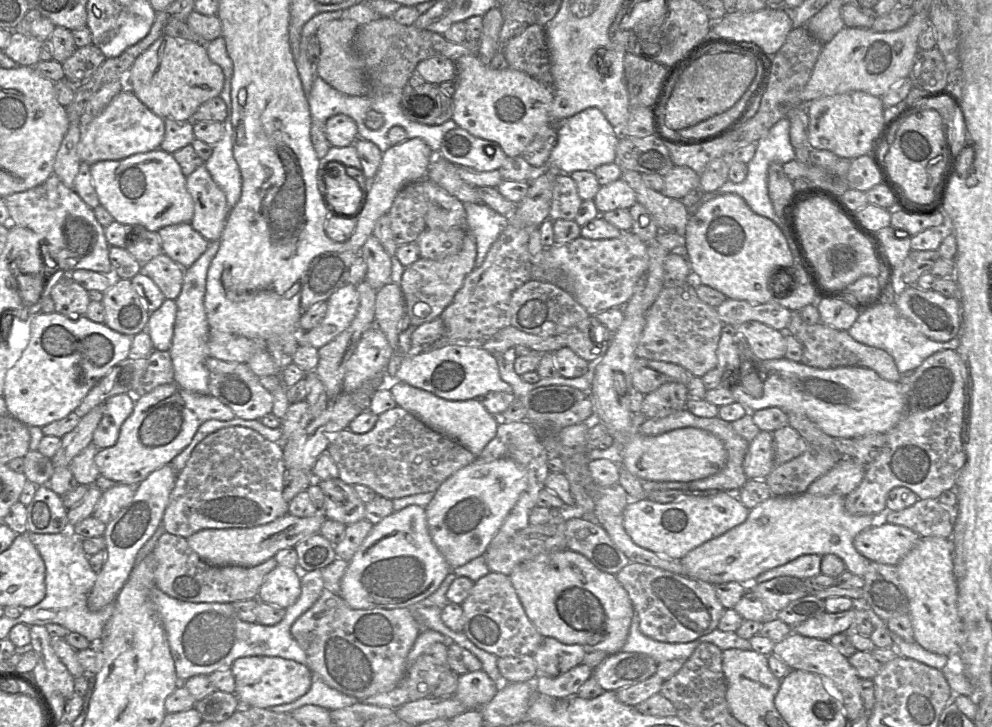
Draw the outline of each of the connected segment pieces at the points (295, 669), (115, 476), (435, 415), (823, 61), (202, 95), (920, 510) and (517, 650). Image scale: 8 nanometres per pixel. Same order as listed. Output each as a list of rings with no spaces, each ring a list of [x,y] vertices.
[[[247,656],[236,659],[231,665],[235,678],[235,695],[249,707],[268,709],[291,703],[303,696],[310,688],[312,672],[301,663],[282,657]]]
[[[175,382],[163,384],[144,396],[135,397],[133,412],[123,422],[116,444],[98,450],[95,463],[103,478],[137,486],[153,471],[171,463],[191,443],[202,423],[211,419],[227,421],[234,417],[231,408],[210,394],[187,391]]]
[[[397,380],[390,383],[390,390],[397,406],[415,415],[432,430],[458,441],[476,457],[497,433],[500,418],[491,414],[478,399],[447,400]]]
[[[919,12],[895,31],[875,32],[871,28],[844,27],[829,42],[822,45],[811,77],[800,91],[801,101],[811,102],[850,91],[862,91],[881,97],[908,77],[915,56],[920,50],[919,37],[929,24],[928,12]]]
[[[162,35],[136,58],[127,72],[125,81],[126,89],[132,91],[154,114],[163,119],[190,121],[203,103],[219,96],[224,86],[224,73],[221,67],[209,58],[205,43]]]
[[[918,499],[915,504],[899,511],[885,511],[882,519],[886,523],[901,525],[921,537],[950,539],[953,533],[952,521],[946,508],[937,499]]]
[[[489,572],[478,579],[461,605],[463,633],[477,647],[497,658],[533,655],[544,638],[527,617],[510,577],[505,574]]]

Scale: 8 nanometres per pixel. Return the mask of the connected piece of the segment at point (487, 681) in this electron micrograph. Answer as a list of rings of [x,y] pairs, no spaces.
[[[483,670],[459,675],[458,687],[453,695],[467,709],[480,709],[495,696],[497,685]]]

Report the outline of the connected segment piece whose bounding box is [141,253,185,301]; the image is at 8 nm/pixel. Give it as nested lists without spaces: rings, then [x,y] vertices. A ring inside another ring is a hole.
[[[161,253],[142,264],[141,272],[154,281],[166,299],[175,301],[182,290],[184,270],[166,254]]]

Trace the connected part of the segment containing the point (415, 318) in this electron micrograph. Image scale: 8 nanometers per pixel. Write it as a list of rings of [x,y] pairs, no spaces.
[[[465,233],[461,250],[442,260],[420,257],[407,266],[402,274],[400,287],[405,299],[406,314],[411,325],[420,326],[439,317],[461,288],[465,277],[474,269],[477,254],[476,241],[472,233]]]

